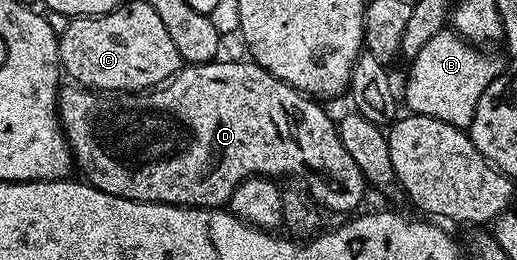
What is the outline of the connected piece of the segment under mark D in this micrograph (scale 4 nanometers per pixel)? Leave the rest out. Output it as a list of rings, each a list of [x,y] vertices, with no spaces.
[[[245,60],[246,62],[222,61],[205,62],[199,66],[183,65],[182,69],[169,82],[145,92],[122,92],[115,96],[110,92],[87,90],[86,87],[77,84],[63,85],[58,96],[58,116],[62,124],[62,131],[66,133],[70,150],[74,154],[77,169],[79,171],[82,169],[81,177],[88,180],[90,185],[98,190],[108,192],[112,196],[131,198],[137,202],[163,202],[169,206],[222,208],[229,203],[232,192],[236,192],[236,188],[244,180],[256,177],[282,180],[285,174],[298,174],[301,172],[302,166],[306,166],[304,189],[314,197],[314,201],[323,211],[335,210],[338,214],[347,213],[346,215],[357,211],[359,209],[357,206],[361,204],[366,190],[368,191],[368,183],[364,172],[360,172],[356,160],[352,160],[352,156],[348,156],[348,148],[344,148],[344,144],[340,140],[335,119],[330,119],[326,115],[325,108],[322,107],[325,105],[319,104],[315,99],[303,94],[302,91],[280,81],[279,78],[269,74],[263,66],[258,65],[253,60]]]

